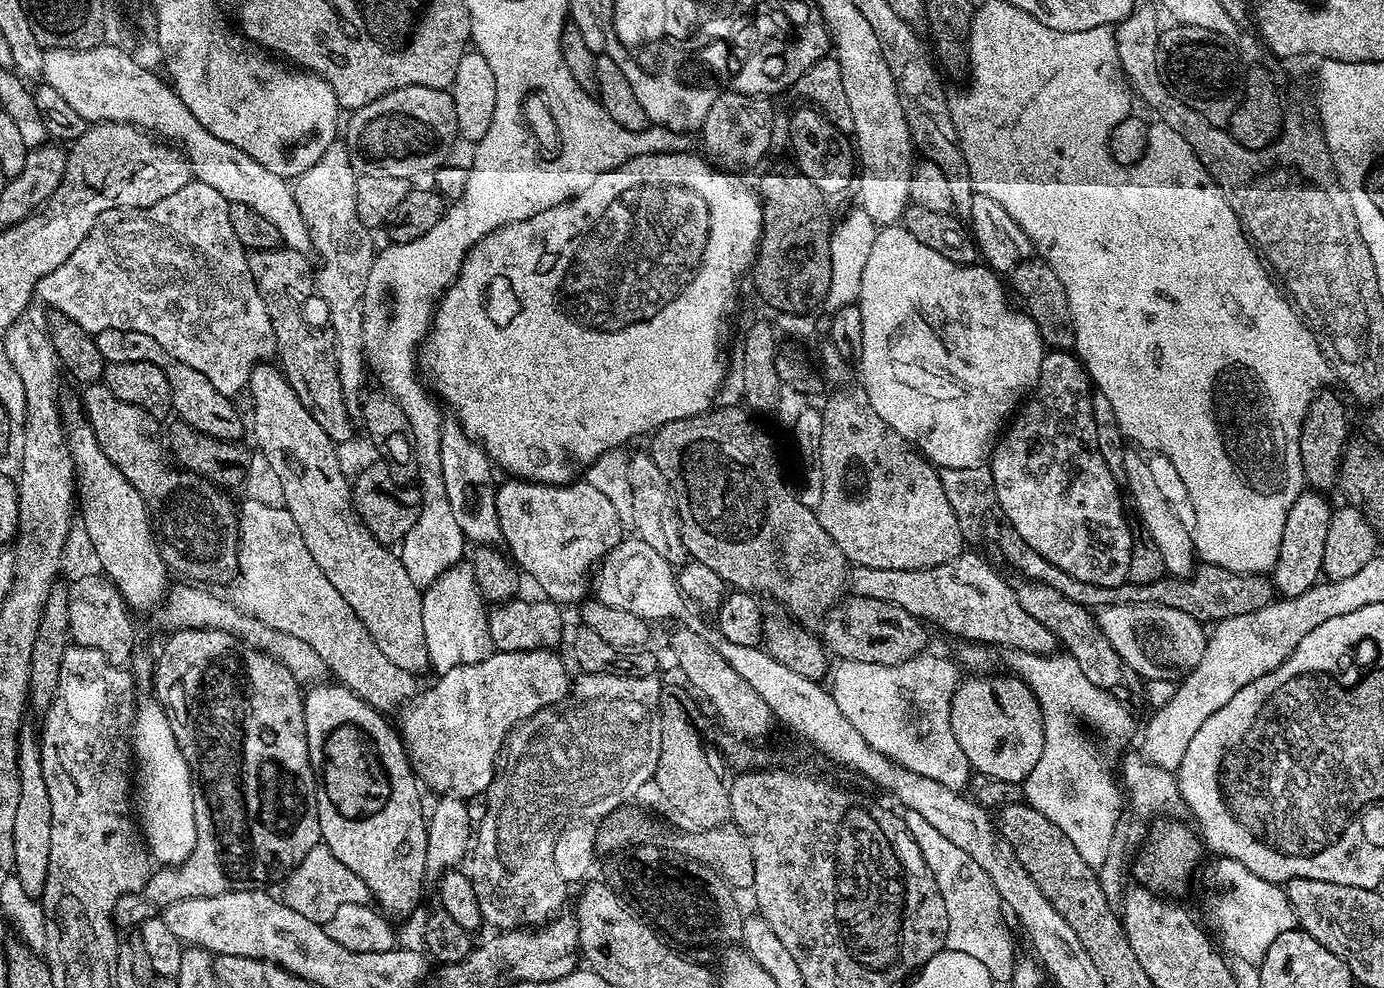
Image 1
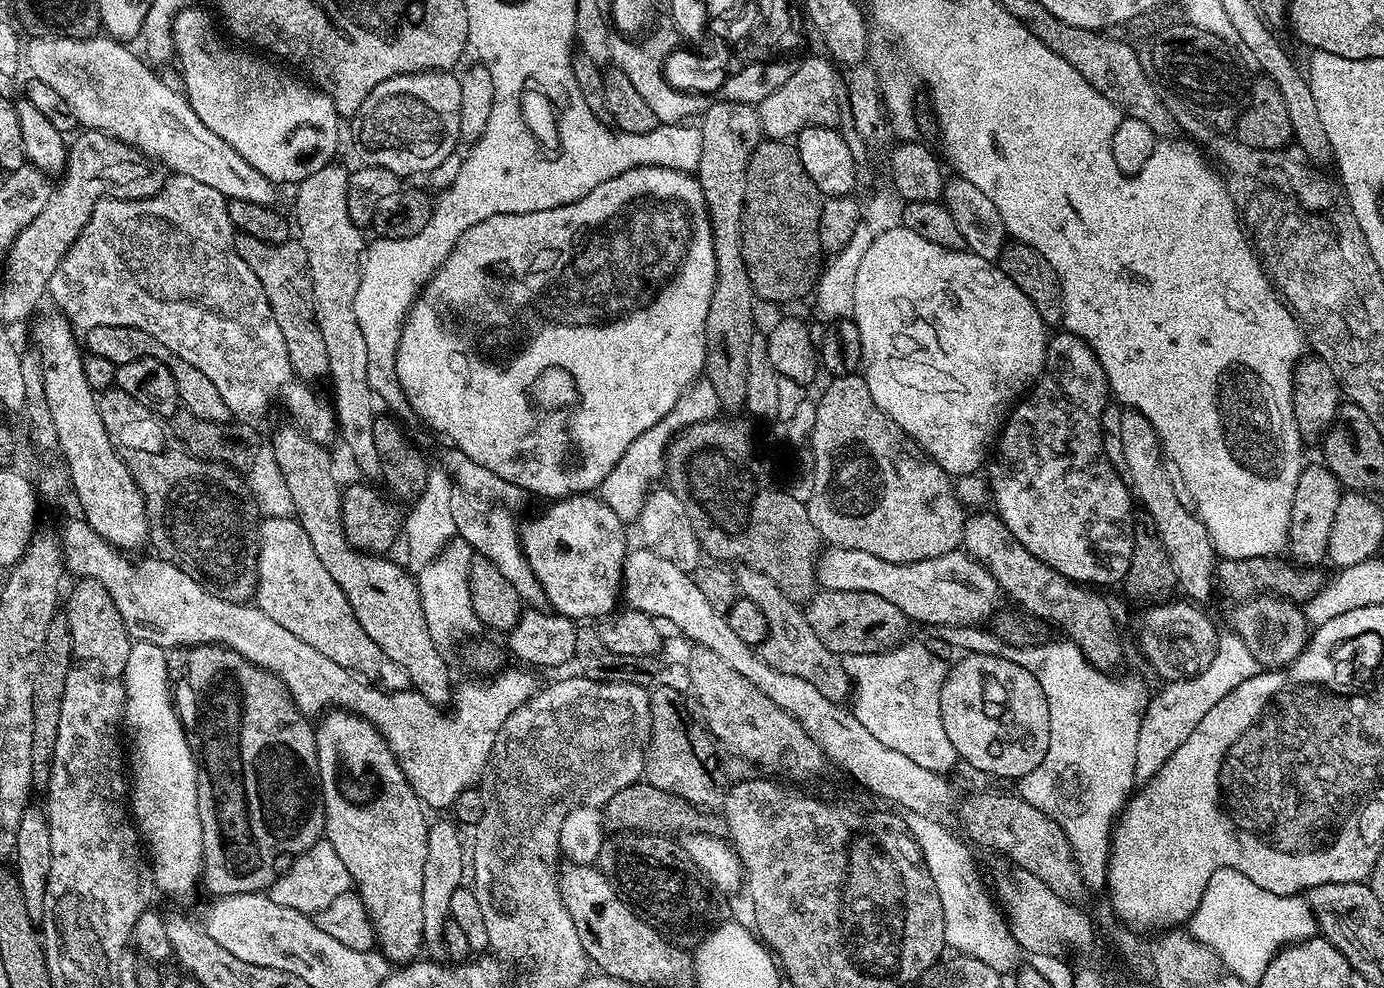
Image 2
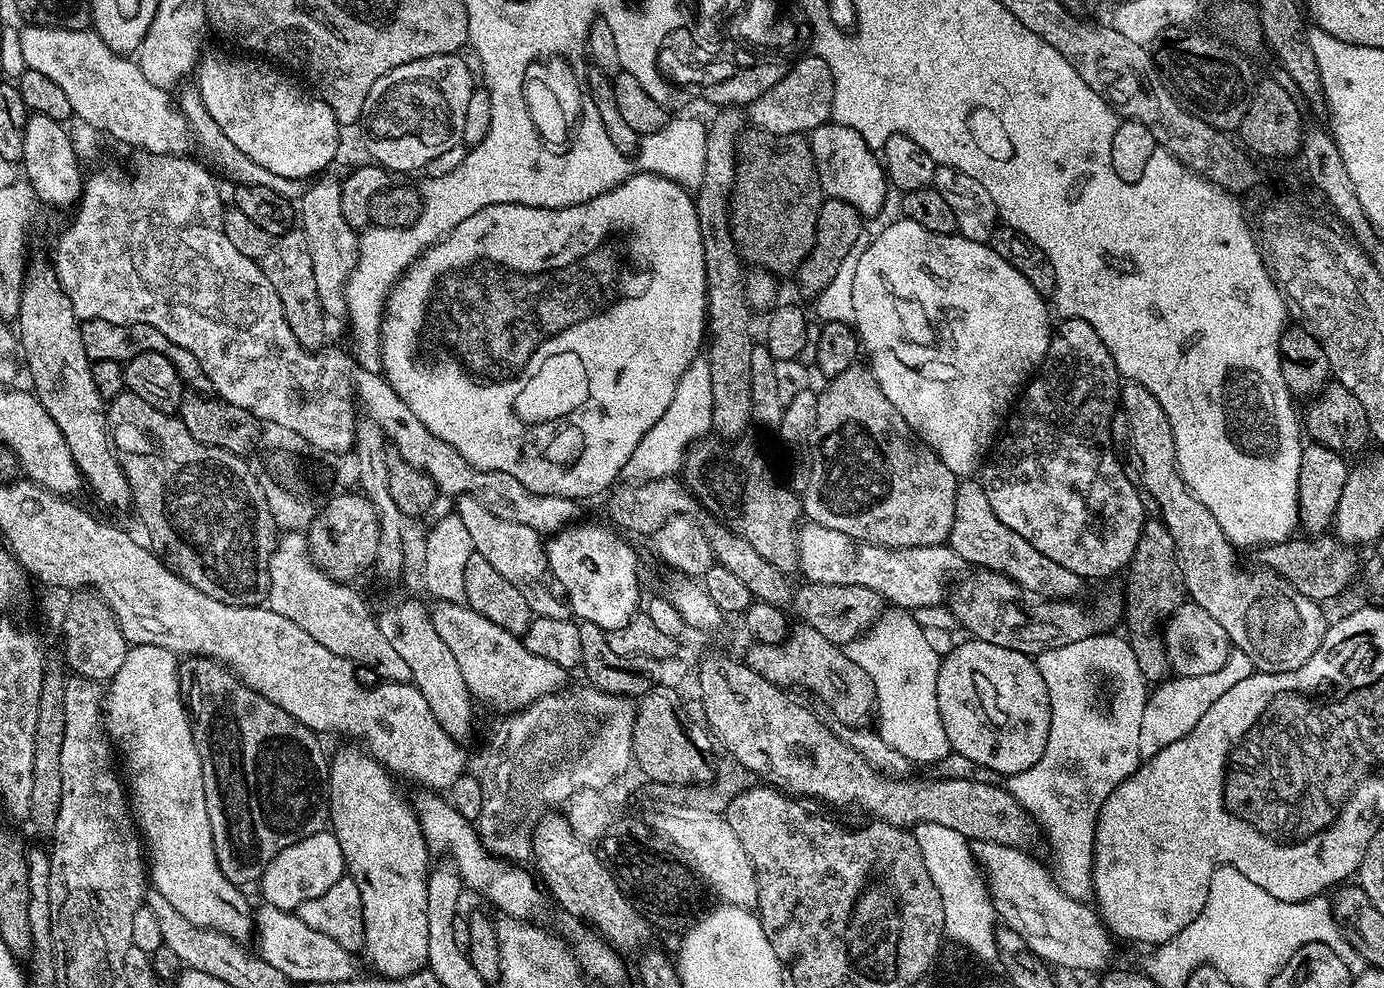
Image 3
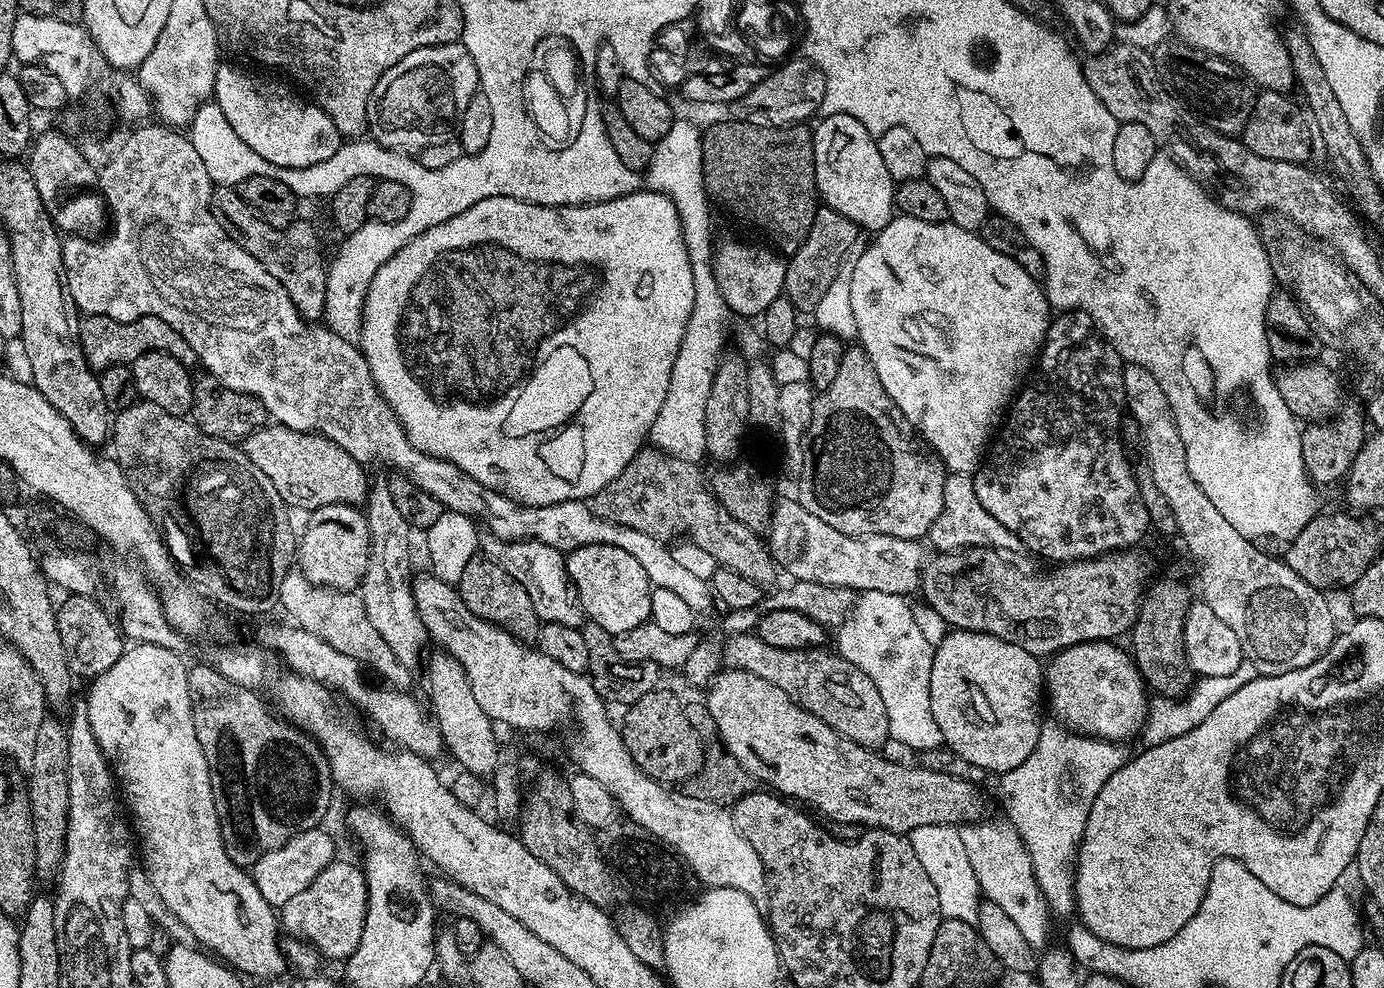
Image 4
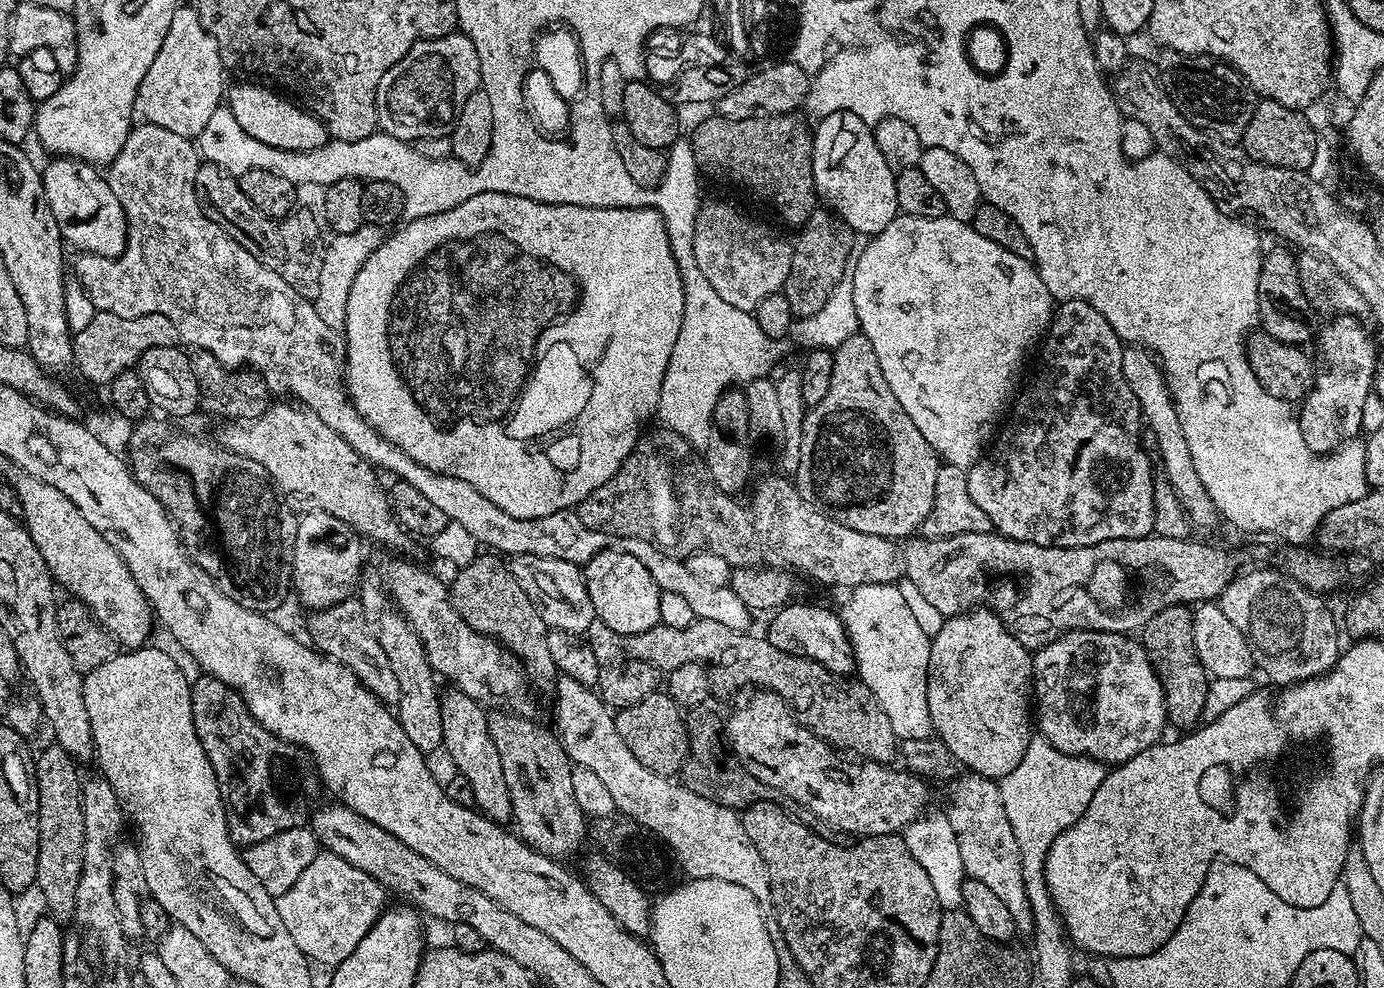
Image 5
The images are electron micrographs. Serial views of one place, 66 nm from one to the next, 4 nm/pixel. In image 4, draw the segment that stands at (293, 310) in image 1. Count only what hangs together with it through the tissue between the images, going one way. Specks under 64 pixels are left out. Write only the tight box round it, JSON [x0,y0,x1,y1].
[211,186,328,322]

